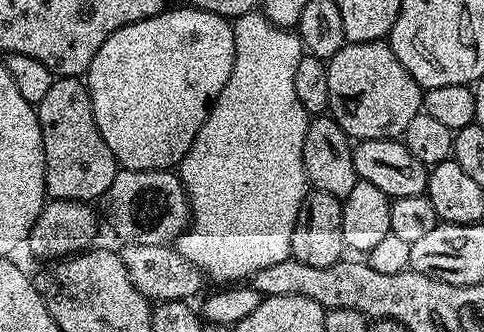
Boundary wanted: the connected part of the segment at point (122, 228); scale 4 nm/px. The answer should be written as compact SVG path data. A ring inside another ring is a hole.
M120 168L113 183L105 195L107 213L111 216L111 225L120 237L120 242L128 245L166 245L174 242L183 234L192 220L191 201L185 187L179 181L179 174L165 169L125 169Z

